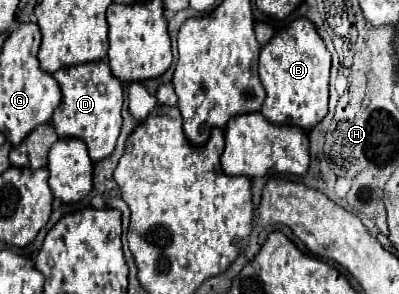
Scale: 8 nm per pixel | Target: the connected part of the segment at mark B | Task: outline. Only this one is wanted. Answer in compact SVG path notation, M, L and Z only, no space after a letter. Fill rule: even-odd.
M307 18L291 22L261 48L259 78L267 92L261 114L273 124L293 124L303 130L311 130L327 114L329 70L331 54L315 26Z

